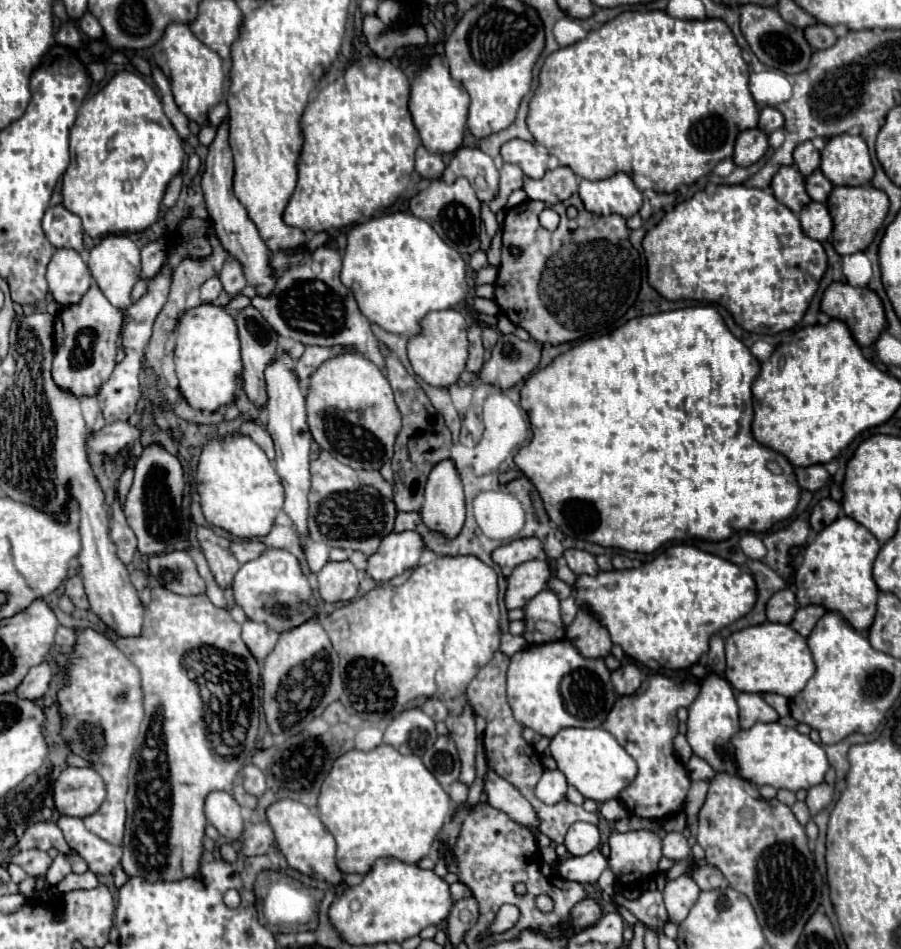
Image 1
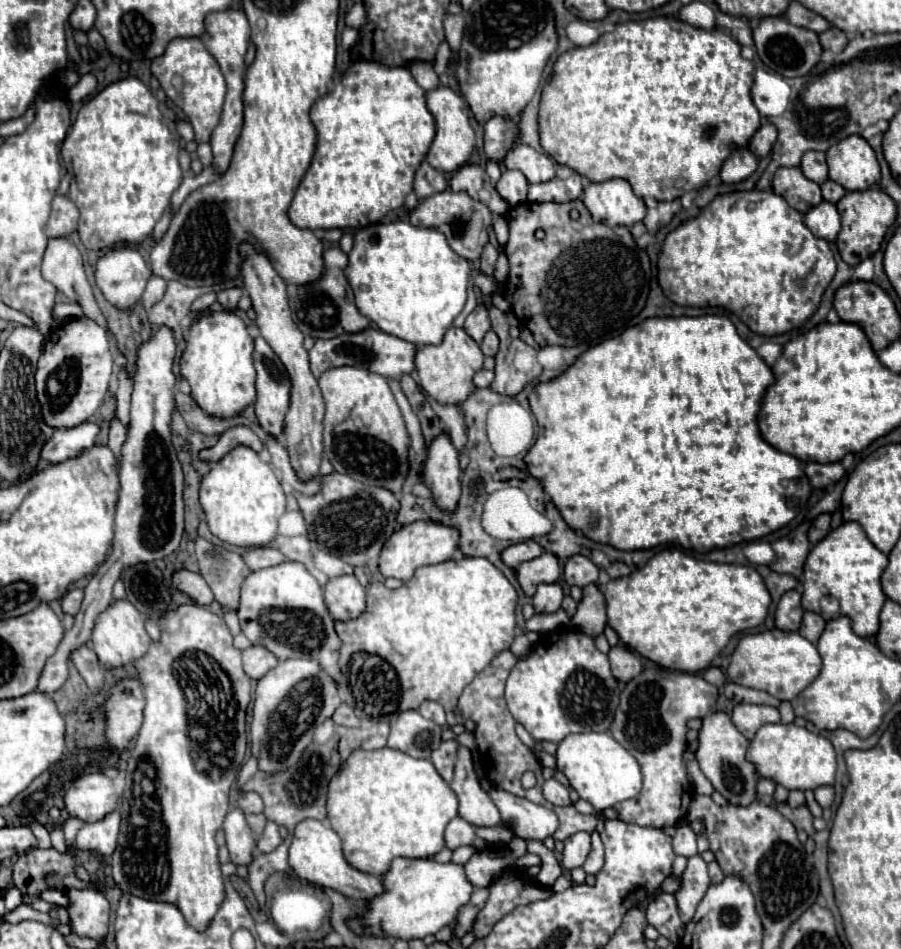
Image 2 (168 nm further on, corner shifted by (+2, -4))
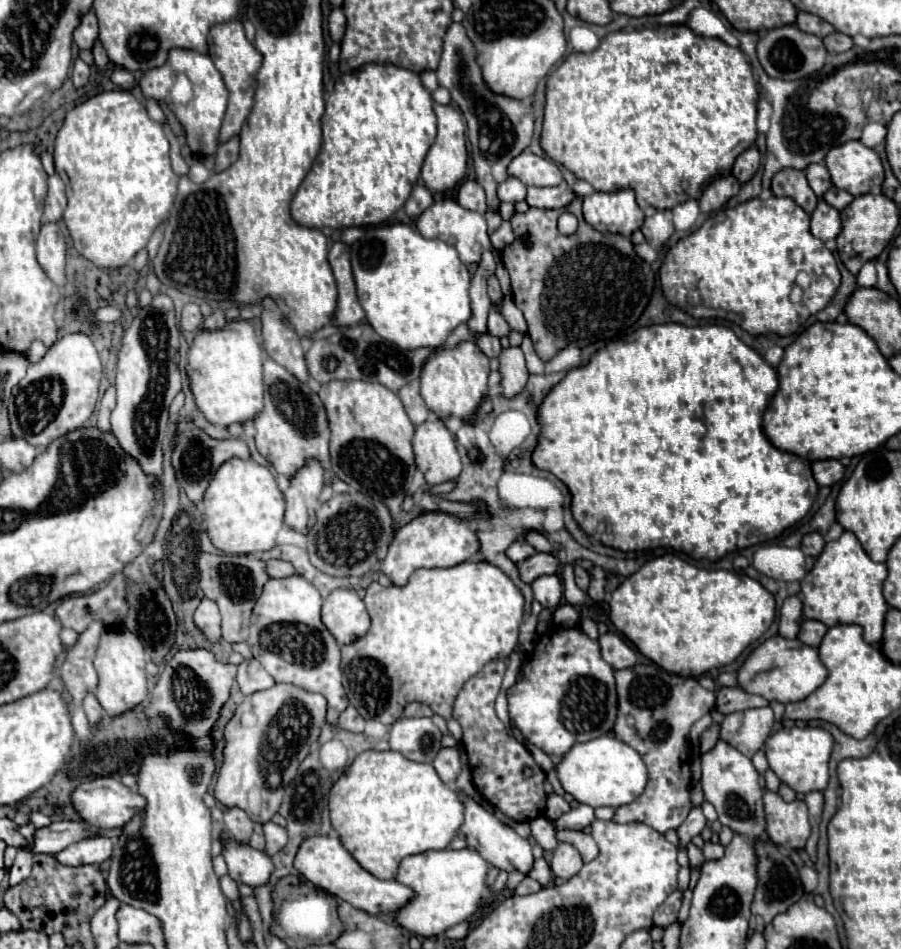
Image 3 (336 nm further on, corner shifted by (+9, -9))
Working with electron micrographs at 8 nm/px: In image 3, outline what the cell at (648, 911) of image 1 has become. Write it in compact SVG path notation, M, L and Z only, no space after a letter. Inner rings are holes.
M675 890L673 894L669 894L669 898L655 910L653 914L653 926L659 926L659 928L667 928L671 922L675 922L677 918L677 912L681 908L681 892Z

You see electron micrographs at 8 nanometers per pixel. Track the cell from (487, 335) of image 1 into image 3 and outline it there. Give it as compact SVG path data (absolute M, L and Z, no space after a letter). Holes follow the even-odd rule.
M481 334L475 344L481 348L481 352L487 356L487 358L497 358L499 352L501 352L501 342L499 338L491 336L491 334Z

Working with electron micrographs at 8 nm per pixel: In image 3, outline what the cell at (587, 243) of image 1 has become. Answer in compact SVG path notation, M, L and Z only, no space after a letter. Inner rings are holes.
M575 198L569 204L569 212L577 216L579 228L571 236L563 236L557 230L557 218L561 210L543 210L529 208L527 212L515 212L511 226L515 236L529 234L533 246L525 248L517 240L501 250L501 260L511 278L511 292L515 306L523 312L527 320L527 334L533 340L533 346L541 360L553 358L565 346L589 346L593 342L611 342L619 340L643 314L655 284L655 274L651 266L635 254L635 248L629 238L621 234L601 234L591 228L581 214L581 198Z

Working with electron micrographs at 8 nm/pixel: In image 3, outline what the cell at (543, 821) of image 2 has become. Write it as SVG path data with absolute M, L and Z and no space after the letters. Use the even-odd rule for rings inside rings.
M579 804L577 808L571 808L567 814L559 816L557 820L551 820L551 824L555 826L555 830L583 830L591 826L593 820L595 820L593 808Z

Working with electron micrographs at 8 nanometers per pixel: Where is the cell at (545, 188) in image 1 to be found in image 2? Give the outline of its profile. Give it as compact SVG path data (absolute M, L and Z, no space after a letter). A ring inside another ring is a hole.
M572 175L568 179L550 179L546 183L530 185L528 189L528 201L544 203L544 201L556 201L556 203L568 203L582 195L582 177Z

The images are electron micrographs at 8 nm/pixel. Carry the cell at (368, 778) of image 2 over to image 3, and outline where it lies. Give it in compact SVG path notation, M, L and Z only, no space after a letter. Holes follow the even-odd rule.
M393 750L361 752L329 792L329 814L341 844L363 870L391 880L405 856L445 850L463 824L459 794L443 784L431 764L409 762Z

